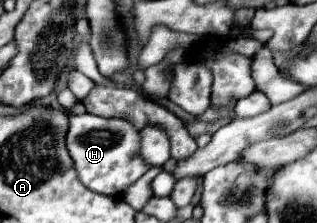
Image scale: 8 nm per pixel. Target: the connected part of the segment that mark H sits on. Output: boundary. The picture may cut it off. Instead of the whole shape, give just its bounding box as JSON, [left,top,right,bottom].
[68,115,150,197]

